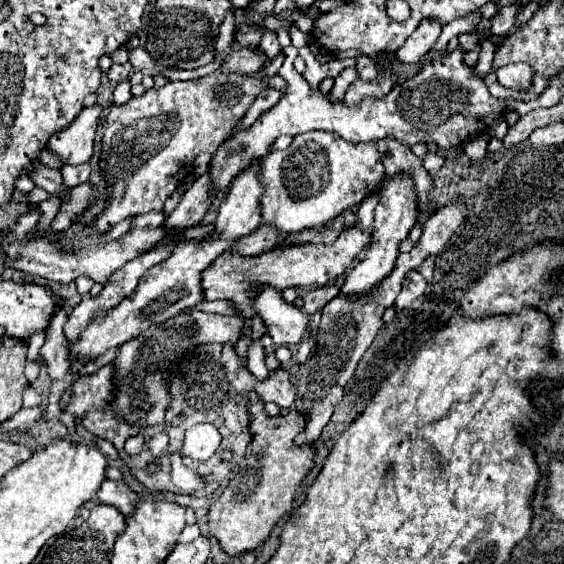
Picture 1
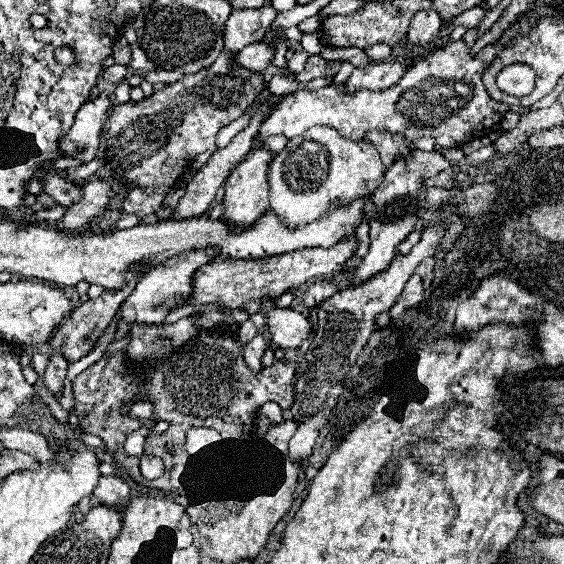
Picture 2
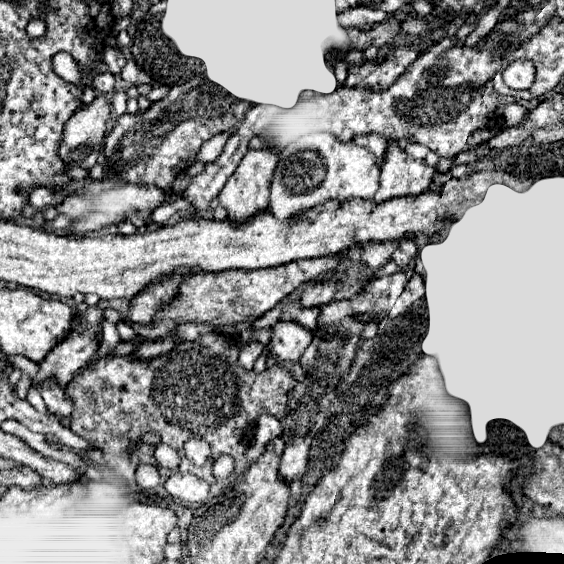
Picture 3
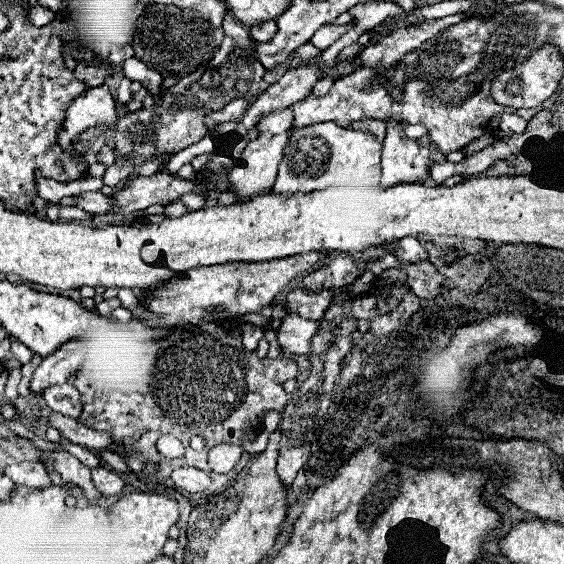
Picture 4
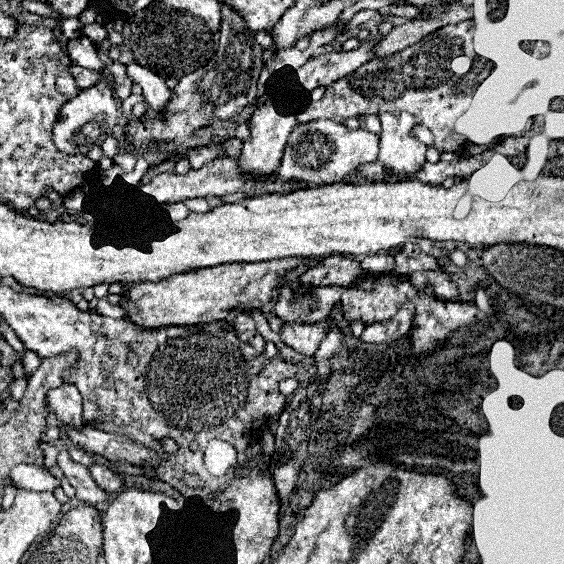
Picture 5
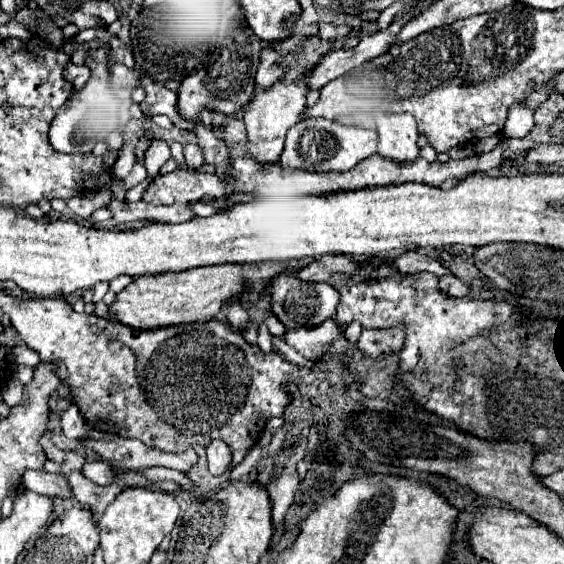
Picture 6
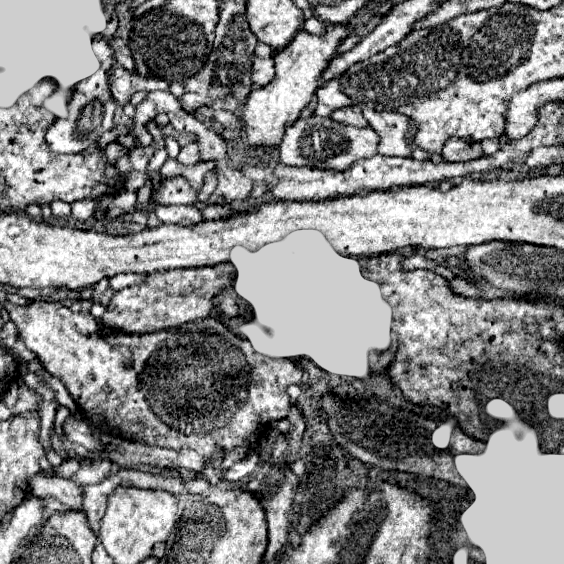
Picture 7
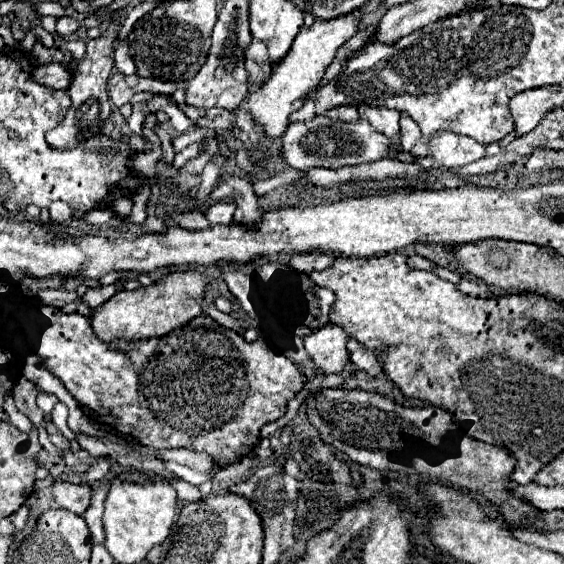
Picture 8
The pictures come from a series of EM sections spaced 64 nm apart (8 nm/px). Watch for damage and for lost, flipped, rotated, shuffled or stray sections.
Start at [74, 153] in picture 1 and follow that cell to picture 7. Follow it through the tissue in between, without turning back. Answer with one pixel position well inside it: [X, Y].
[90, 115]

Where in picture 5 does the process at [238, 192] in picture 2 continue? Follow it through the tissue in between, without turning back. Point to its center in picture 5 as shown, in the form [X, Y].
[270, 125]

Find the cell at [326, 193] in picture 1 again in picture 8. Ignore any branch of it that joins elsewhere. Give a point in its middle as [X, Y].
[323, 143]

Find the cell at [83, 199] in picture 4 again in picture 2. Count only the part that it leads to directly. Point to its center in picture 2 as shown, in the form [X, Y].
[67, 194]

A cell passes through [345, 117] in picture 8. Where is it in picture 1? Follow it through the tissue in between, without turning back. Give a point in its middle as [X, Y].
[397, 158]

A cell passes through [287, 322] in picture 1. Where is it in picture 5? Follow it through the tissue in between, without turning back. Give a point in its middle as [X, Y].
[305, 338]

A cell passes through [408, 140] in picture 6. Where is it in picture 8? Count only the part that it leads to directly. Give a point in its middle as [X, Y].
[386, 120]

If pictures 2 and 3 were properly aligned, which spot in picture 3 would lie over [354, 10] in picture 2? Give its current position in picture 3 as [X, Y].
[350, 19]

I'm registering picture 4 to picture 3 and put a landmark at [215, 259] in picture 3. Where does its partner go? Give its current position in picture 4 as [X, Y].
[219, 250]

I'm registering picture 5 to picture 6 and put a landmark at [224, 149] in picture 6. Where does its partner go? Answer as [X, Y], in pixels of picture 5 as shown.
[224, 149]

